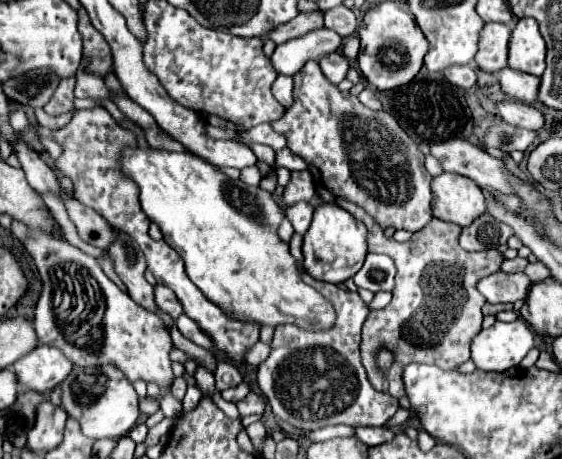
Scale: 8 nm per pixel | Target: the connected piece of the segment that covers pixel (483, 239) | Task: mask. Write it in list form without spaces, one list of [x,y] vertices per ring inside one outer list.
[[[484,212],[470,226],[462,228],[458,242],[464,250],[486,250],[486,248],[498,248],[506,244],[510,236],[512,230],[506,224],[502,224],[500,220]]]

